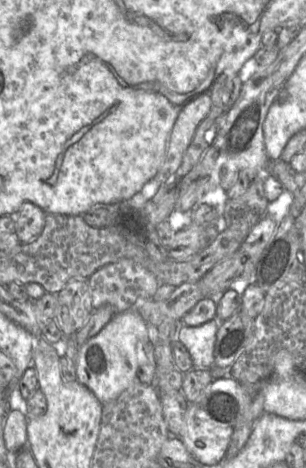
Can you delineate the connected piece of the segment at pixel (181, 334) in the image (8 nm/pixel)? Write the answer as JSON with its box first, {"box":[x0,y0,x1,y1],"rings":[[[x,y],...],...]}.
{"box":[177,319,218,369],"rings":[[[212,319],[196,327],[180,323],[177,339],[188,350],[193,361],[193,369],[211,369],[218,327],[218,319]]]}

